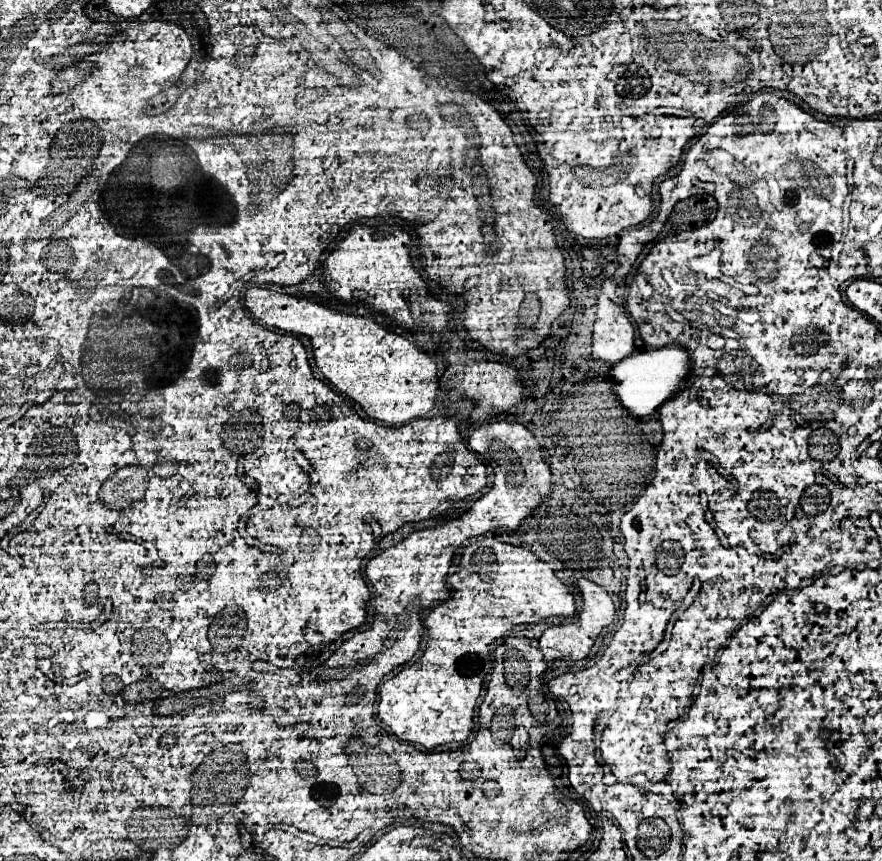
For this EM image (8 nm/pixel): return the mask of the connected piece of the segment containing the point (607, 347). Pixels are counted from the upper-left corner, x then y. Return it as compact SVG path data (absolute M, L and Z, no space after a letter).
M609 278L597 298L591 360L615 364L633 352L635 330L625 314L625 288Z

